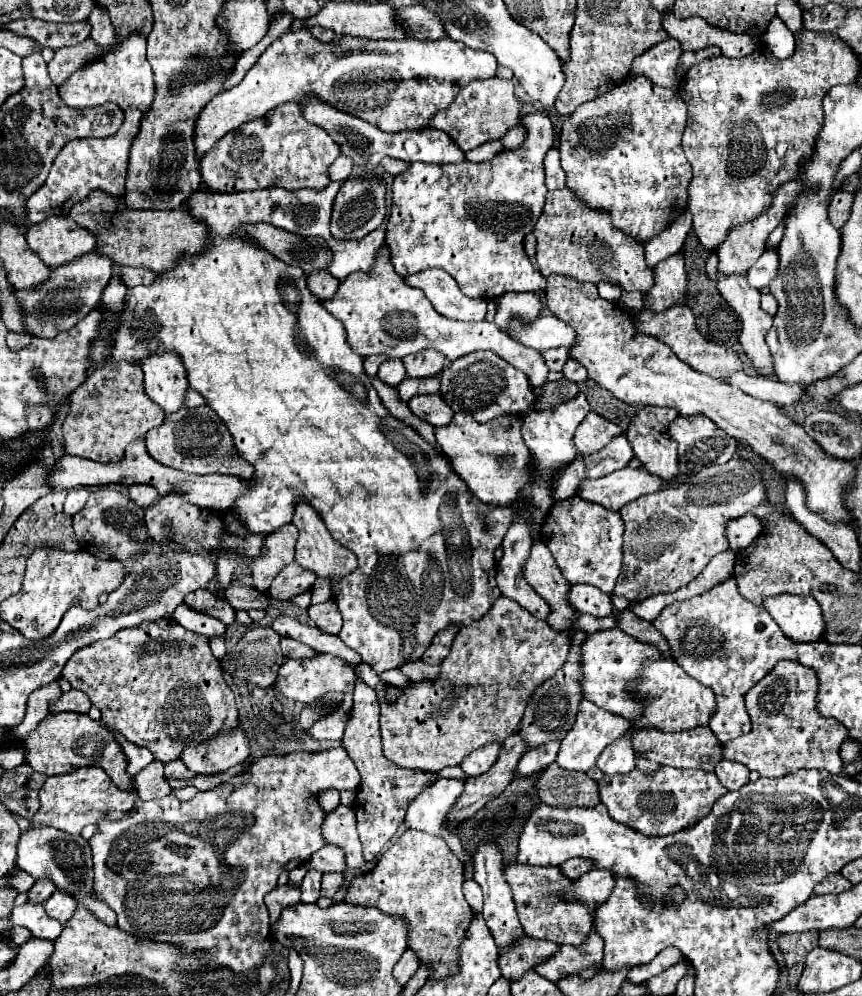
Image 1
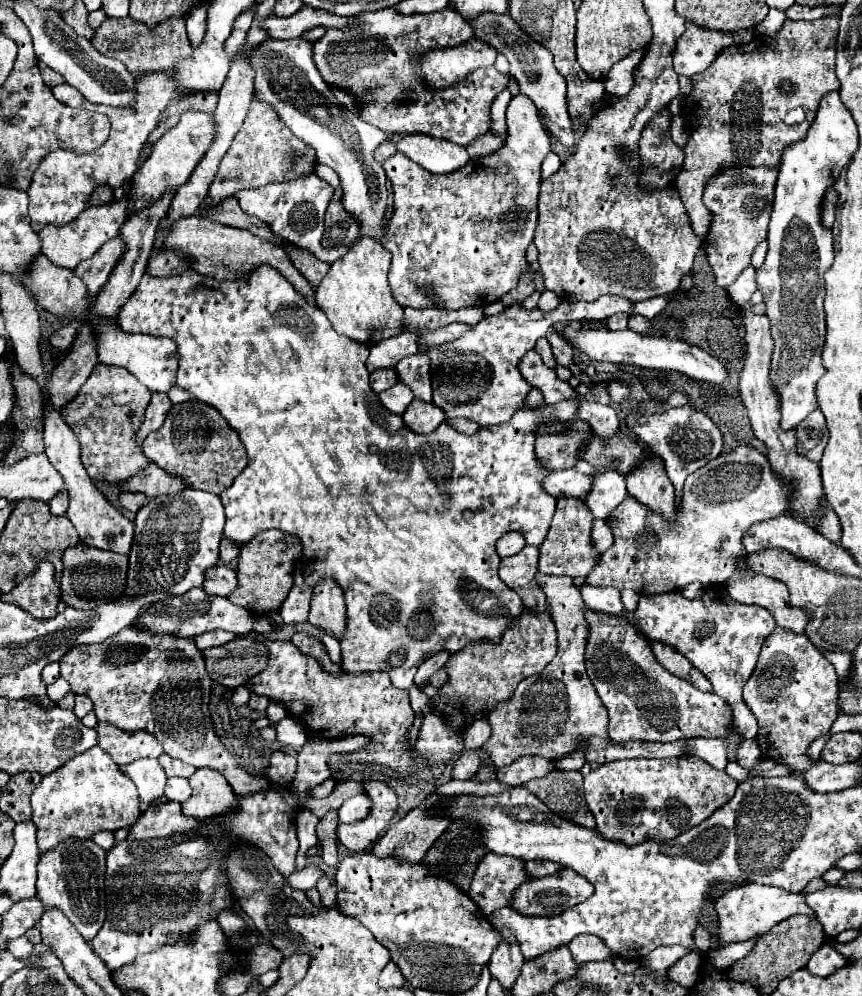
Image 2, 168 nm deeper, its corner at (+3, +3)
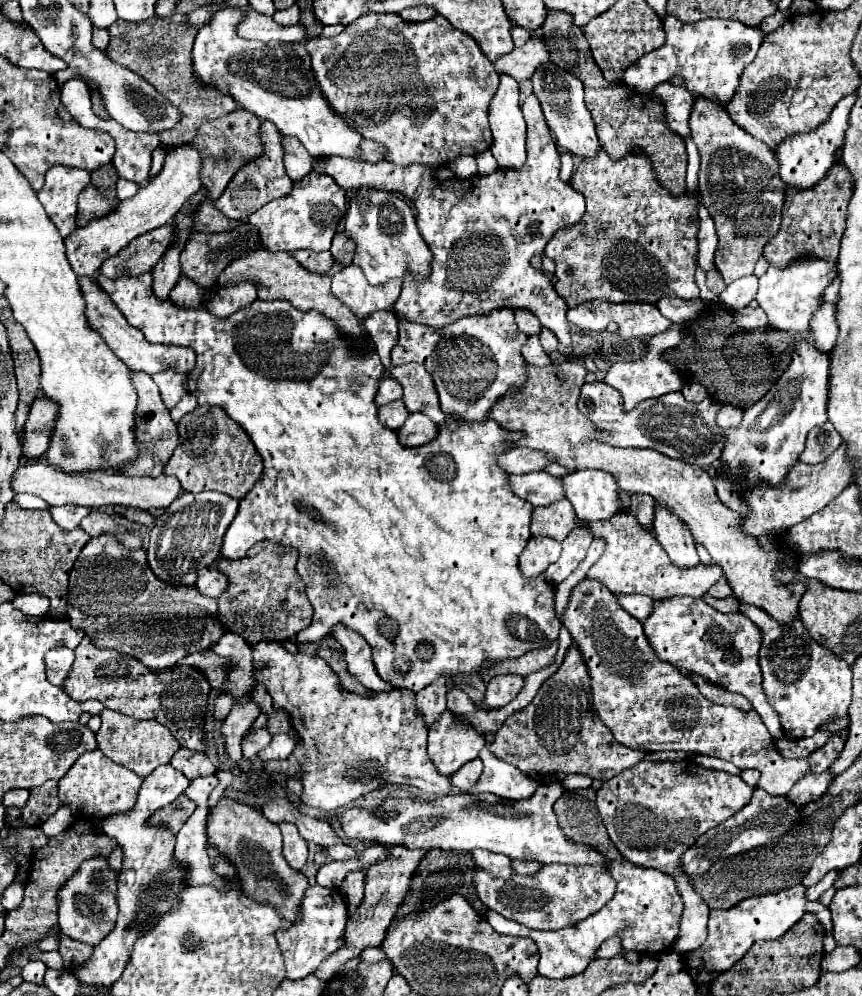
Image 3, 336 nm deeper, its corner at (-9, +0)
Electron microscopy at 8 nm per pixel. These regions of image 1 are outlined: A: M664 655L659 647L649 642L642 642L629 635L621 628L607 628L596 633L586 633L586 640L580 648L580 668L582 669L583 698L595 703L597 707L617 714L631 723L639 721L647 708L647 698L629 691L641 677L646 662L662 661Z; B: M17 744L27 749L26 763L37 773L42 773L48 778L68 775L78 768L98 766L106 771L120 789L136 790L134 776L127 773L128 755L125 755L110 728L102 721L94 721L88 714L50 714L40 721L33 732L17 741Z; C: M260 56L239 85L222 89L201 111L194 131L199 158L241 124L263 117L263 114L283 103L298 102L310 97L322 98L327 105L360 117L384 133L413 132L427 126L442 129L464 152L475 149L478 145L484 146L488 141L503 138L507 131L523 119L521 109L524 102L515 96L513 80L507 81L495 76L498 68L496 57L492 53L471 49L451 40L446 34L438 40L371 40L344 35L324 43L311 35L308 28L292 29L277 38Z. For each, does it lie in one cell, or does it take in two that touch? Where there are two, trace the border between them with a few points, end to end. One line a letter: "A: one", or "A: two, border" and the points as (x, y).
A: one
B: one
C: two, border (494, 76), (475, 79), (465, 84), (448, 107), (440, 110), (427, 123), (428, 125)

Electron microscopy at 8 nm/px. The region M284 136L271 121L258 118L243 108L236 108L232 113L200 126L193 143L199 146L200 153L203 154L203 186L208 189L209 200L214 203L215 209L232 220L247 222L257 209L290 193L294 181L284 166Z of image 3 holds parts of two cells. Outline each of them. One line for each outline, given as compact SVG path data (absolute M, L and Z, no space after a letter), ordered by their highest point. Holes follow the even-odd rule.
M236 108L228 115L203 123L198 129L193 143L199 146L200 153L203 154L203 186L208 189L209 200L212 202L220 197L240 167L262 154L259 128L259 118L256 115L243 108Z
M259 118L259 123L259 137L263 148L262 154L240 167L239 171L232 177L232 180L229 181L224 192L213 201L215 209L219 209L221 213L226 214L226 217L232 220L247 222L257 209L264 207L270 201L288 195L293 187L294 181L288 176L284 166L283 140L285 135L267 119Z

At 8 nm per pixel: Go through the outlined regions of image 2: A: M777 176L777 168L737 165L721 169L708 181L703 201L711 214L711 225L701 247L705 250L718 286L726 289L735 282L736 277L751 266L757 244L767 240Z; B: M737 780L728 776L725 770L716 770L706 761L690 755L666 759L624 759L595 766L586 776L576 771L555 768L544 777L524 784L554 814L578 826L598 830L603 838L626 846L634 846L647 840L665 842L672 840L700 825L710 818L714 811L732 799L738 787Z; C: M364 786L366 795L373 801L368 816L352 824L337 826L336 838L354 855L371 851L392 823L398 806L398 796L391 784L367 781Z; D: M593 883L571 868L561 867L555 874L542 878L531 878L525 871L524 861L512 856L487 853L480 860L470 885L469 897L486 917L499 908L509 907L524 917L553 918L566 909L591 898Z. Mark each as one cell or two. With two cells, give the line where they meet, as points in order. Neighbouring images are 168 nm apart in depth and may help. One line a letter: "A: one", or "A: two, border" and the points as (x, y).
A: one
B: two, border (583, 776), (584, 800), (593, 815), (596, 828)
C: one
D: two, border (528, 876), (511, 895), (508, 901), (509, 906)

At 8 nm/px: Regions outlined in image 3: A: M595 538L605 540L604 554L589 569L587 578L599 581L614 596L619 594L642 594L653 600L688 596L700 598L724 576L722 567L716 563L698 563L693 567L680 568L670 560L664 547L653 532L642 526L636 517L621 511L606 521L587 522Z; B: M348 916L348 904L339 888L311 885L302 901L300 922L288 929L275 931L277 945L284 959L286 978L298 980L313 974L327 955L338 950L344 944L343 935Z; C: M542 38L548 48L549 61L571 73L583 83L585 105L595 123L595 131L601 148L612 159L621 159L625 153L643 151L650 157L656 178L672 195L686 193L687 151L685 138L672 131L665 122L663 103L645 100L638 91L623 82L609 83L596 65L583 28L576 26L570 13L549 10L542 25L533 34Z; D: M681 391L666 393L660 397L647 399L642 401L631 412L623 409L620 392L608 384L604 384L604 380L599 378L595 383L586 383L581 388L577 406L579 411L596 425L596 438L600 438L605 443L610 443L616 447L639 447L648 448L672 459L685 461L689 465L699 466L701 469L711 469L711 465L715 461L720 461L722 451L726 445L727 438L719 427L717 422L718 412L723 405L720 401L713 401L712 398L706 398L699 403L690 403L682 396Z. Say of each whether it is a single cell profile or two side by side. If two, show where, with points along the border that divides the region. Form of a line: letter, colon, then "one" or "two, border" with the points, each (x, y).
A: one
B: one
C: one
D: one

